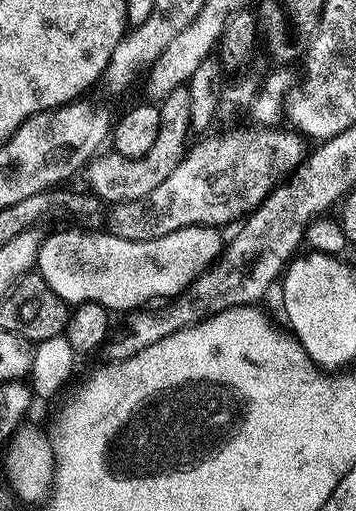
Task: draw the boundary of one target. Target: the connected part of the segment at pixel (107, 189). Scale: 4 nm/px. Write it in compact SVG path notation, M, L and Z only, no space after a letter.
M186 87L170 93L161 102L159 114L161 131L157 131L157 139L153 142L153 147L147 154L141 155L141 159L125 159L125 155L107 151L96 156L86 166L85 174L87 173L87 179L91 183L90 192L98 197L100 202L114 203L141 199L141 195L149 195L153 187L165 183L165 179L169 179L171 172L177 168L177 163L181 163L189 148L187 136L192 136L193 133L189 113L189 91Z

